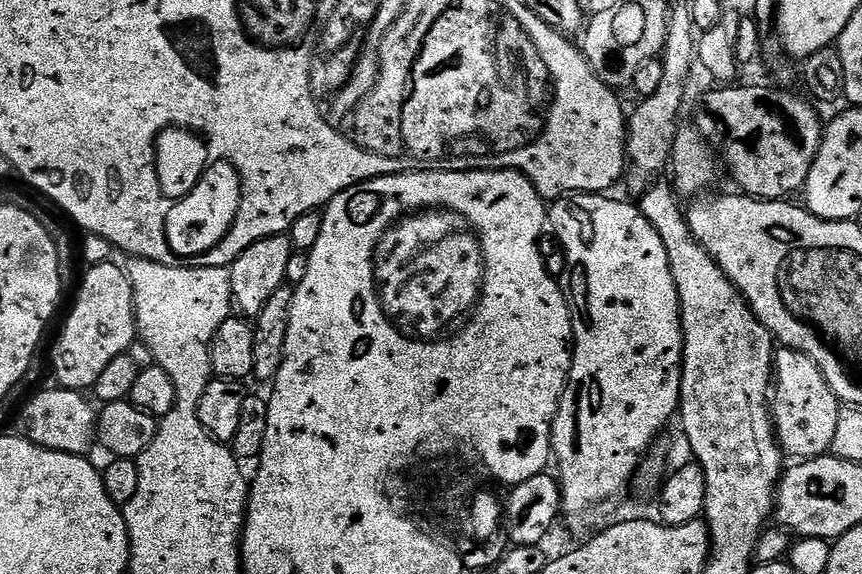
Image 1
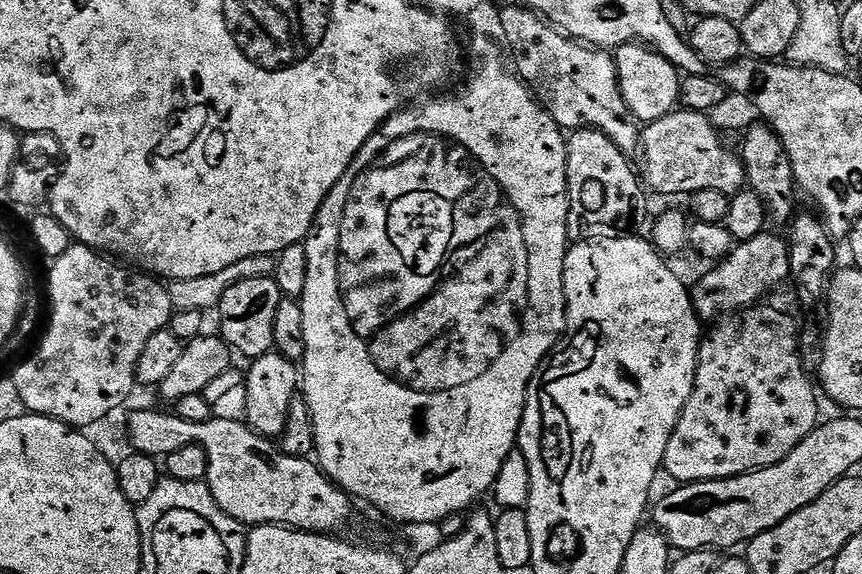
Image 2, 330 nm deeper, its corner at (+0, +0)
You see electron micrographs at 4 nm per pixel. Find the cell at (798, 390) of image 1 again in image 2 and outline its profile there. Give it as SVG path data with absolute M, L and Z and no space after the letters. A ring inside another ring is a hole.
M753 306L729 315L715 325L717 328L709 336L707 333L703 337L700 357L696 359L694 390L664 455L663 471L669 472L681 485L697 484L700 480L725 480L774 466L782 462L794 446L801 444L821 419L816 405L817 389L814 384L812 389L809 373L800 361L798 327L786 313L764 307Z

